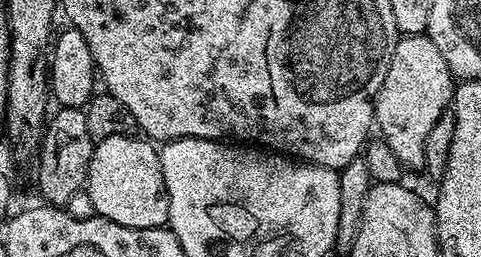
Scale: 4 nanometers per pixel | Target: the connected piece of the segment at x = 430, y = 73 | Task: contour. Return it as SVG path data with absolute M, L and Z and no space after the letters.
M426 33L397 38L386 77L376 94L375 126L394 157L406 169L425 166L426 137L448 110L454 94L454 76L446 57Z

